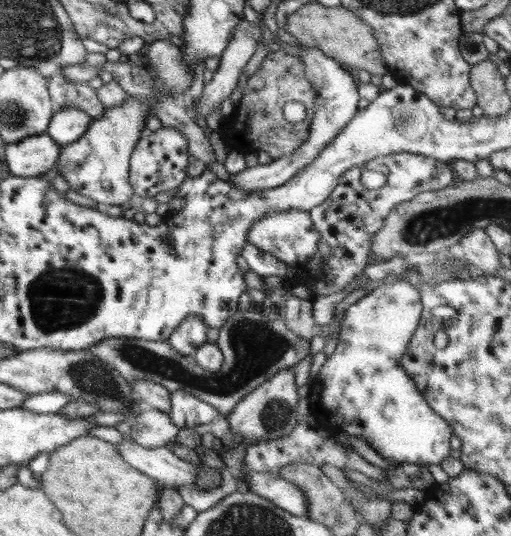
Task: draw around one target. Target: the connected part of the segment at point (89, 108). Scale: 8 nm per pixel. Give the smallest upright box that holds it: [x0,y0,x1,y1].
[48,72,105,119]

